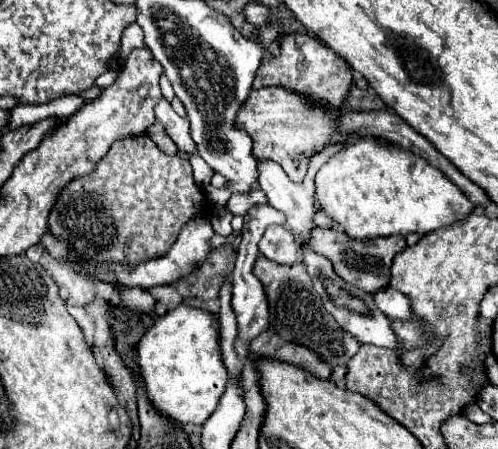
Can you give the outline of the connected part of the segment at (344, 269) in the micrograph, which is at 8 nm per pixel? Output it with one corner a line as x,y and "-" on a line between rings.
315,228
311,230
307,246
315,250
317,254
325,256
331,264
337,276
341,276
345,282
365,290
367,294
375,294
377,290
383,290
391,280
391,260
397,252
405,250
405,236
389,236
389,238
371,238
371,240
353,240
345,236
343,232
329,230
329,228

